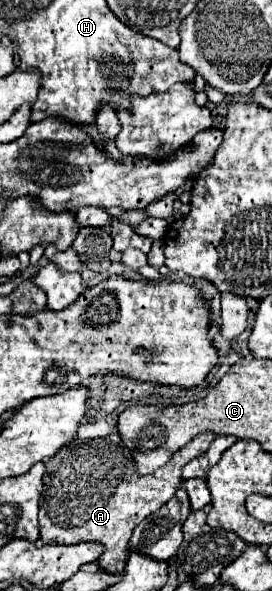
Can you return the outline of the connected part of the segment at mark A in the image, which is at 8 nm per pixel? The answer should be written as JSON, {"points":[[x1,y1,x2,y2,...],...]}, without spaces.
{"points":[[119,434,93,440,73,440,47,462,39,510,41,540,57,544,101,542,105,552,101,554,99,566,109,572,123,572,129,558,127,544,133,528,149,514,157,512,177,492,183,484,183,466,201,456,213,440,215,434,197,434,197,438,177,450,165,466,147,476,137,474,133,454,129,454]]}

